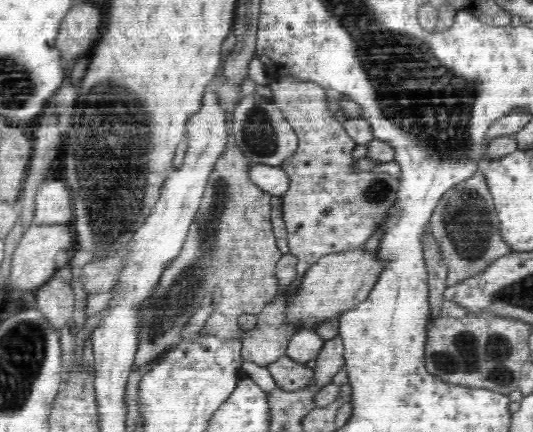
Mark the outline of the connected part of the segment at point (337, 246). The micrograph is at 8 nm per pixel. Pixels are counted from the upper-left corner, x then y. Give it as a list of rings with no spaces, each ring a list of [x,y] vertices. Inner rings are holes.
[[[273,78],[267,84],[267,87],[267,93],[270,95],[271,99],[277,103],[277,106],[282,110],[282,113],[291,125],[291,128],[299,137],[299,146],[296,153],[289,156],[289,158],[280,166],[280,168],[292,178],[292,186],[285,195],[281,195],[280,197],[282,200],[283,221],[288,234],[288,249],[291,254],[294,254],[298,258],[298,275],[303,276],[307,274],[308,268],[312,267],[322,256],[328,255],[329,253],[343,252],[343,250],[346,249],[358,248],[365,244],[365,242],[369,240],[369,237],[378,230],[381,223],[388,218],[391,210],[393,210],[393,206],[395,206],[395,202],[397,202],[397,198],[399,198],[400,195],[402,182],[397,175],[376,173],[374,170],[369,172],[353,172],[353,162],[355,162],[355,160],[353,160],[351,152],[353,152],[353,148],[355,148],[355,141],[346,133],[346,130],[341,123],[341,118],[338,120],[333,118],[333,114],[329,111],[327,106],[328,91],[323,90],[323,87],[320,84],[296,82],[293,78]]]

